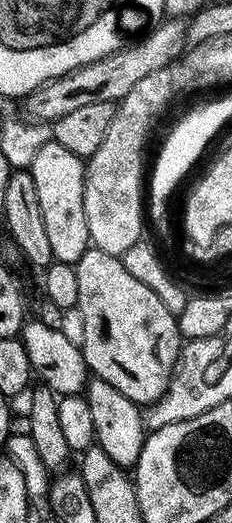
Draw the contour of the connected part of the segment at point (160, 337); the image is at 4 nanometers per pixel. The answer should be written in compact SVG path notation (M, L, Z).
M90 249L74 266L78 273L76 307L80 311L80 327L84 330L82 350L89 372L95 378L114 385L118 393L130 397L130 401L138 405L156 403L166 393L176 362L180 359L182 336L177 316L172 315L170 309L158 301L156 294L138 281L138 277L130 274L121 256Z

